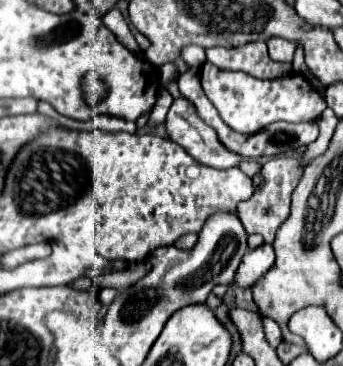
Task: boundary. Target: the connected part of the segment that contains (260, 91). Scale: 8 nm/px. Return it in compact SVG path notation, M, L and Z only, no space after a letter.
M206 62L200 70L200 76L202 76L202 88L210 98L210 102L214 104L214 108L218 110L220 118L236 132L254 134L278 120L312 122L326 108L326 102L320 98L320 94L312 88L312 84L302 74L290 74L276 80L258 80L244 72L222 70Z

